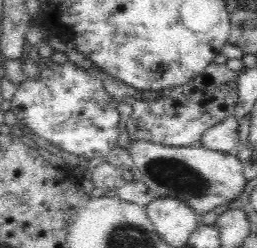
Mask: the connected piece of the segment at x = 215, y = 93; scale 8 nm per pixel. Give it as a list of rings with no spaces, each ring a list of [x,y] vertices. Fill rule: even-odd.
[[[211,62],[191,81],[175,87],[165,87],[155,92],[151,98],[126,97],[122,101],[129,103],[132,114],[124,122],[123,129],[130,139],[143,140],[165,147],[201,146],[205,131],[233,115],[237,103],[237,72],[225,64]]]

